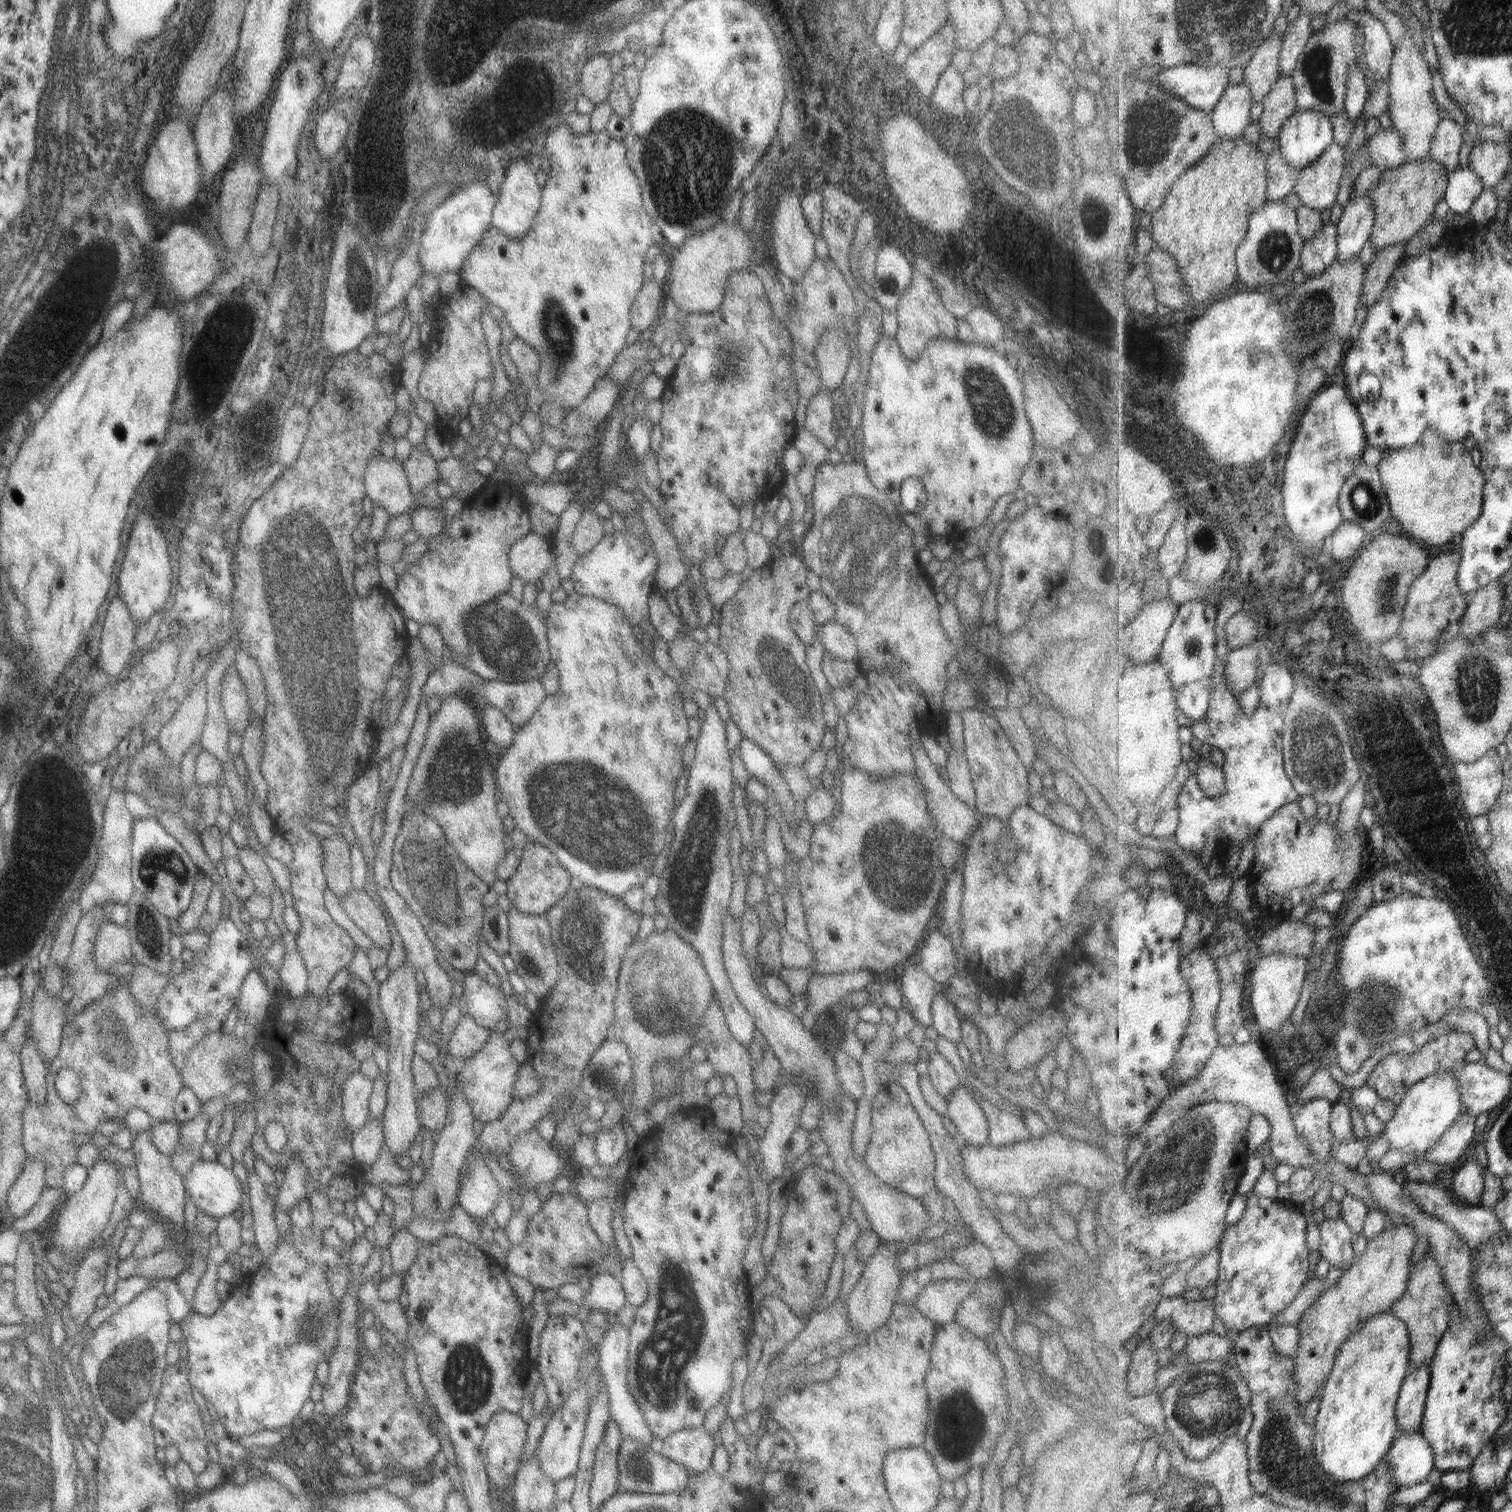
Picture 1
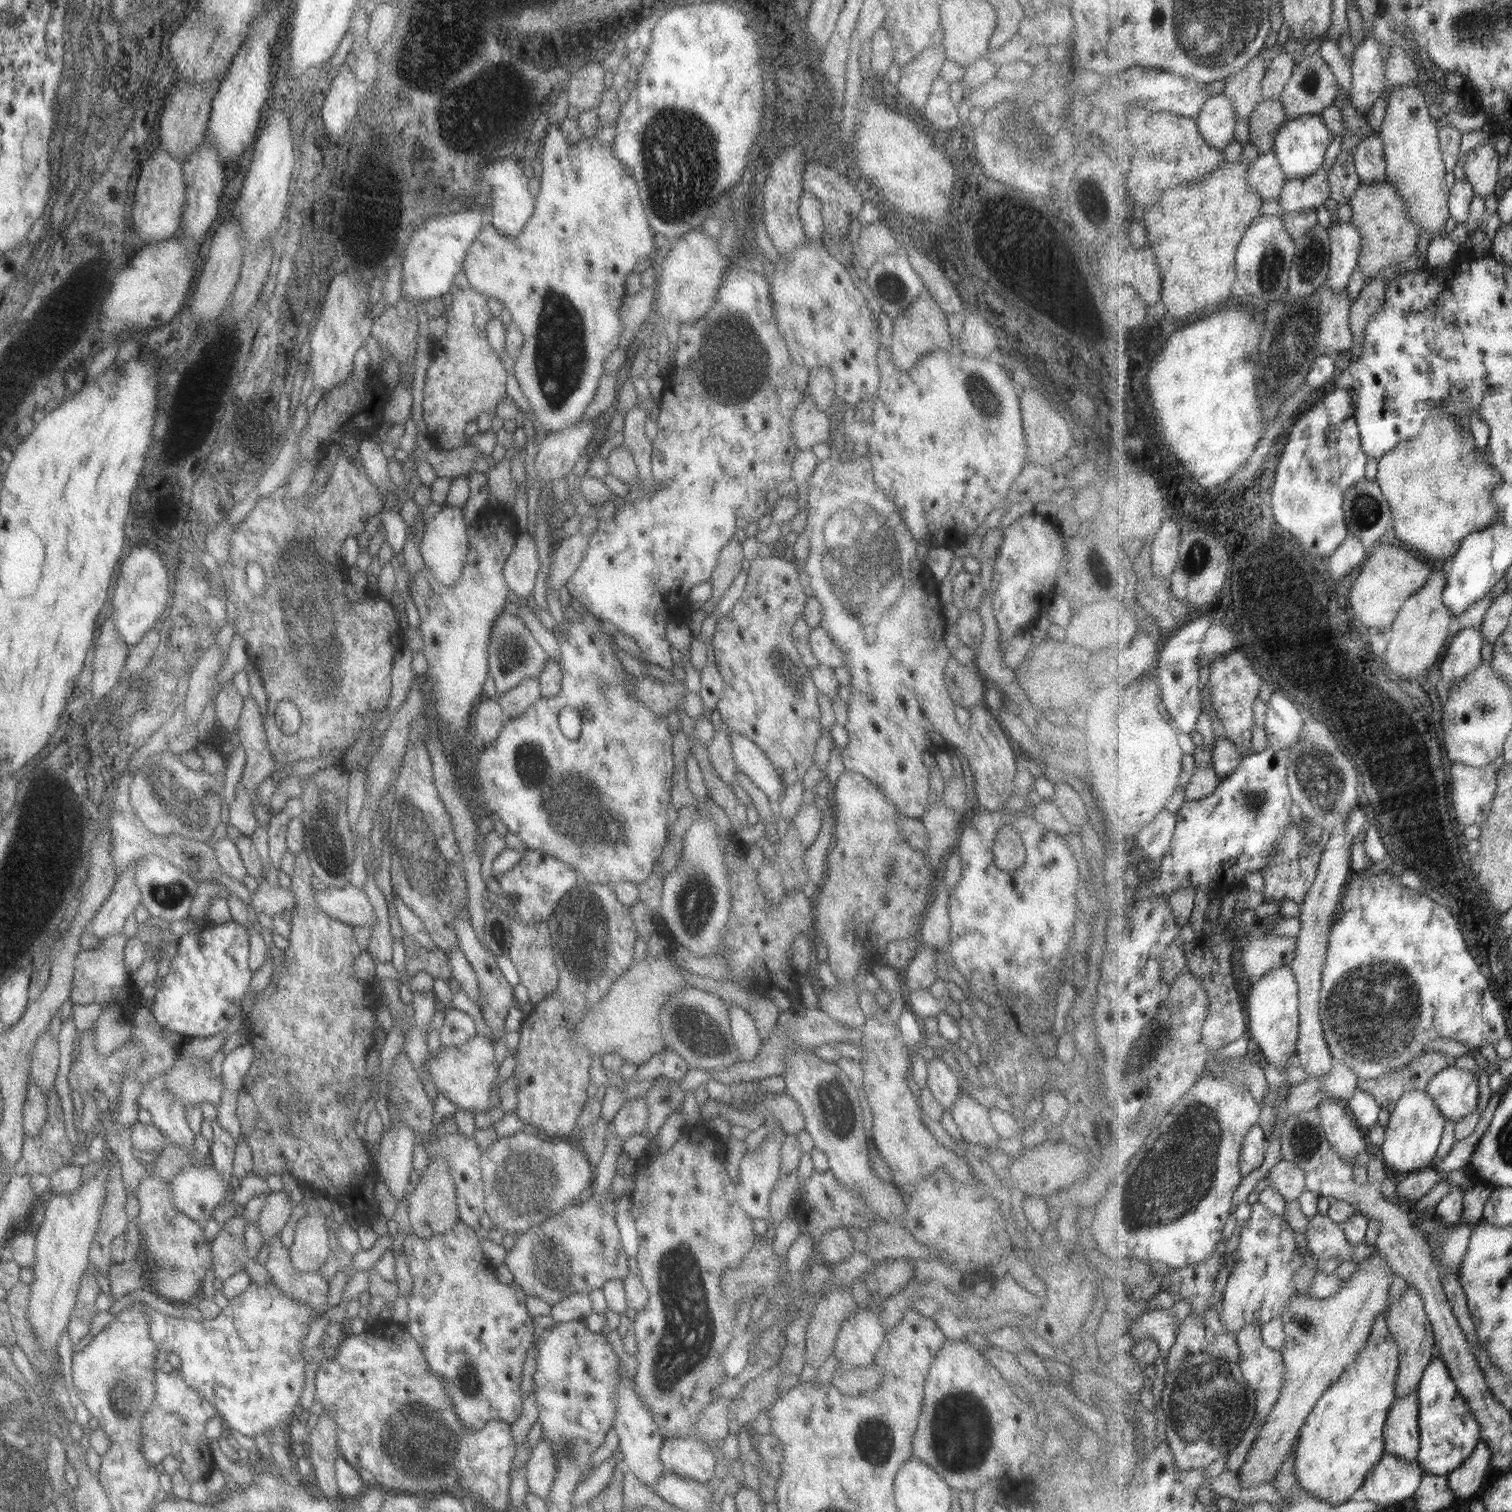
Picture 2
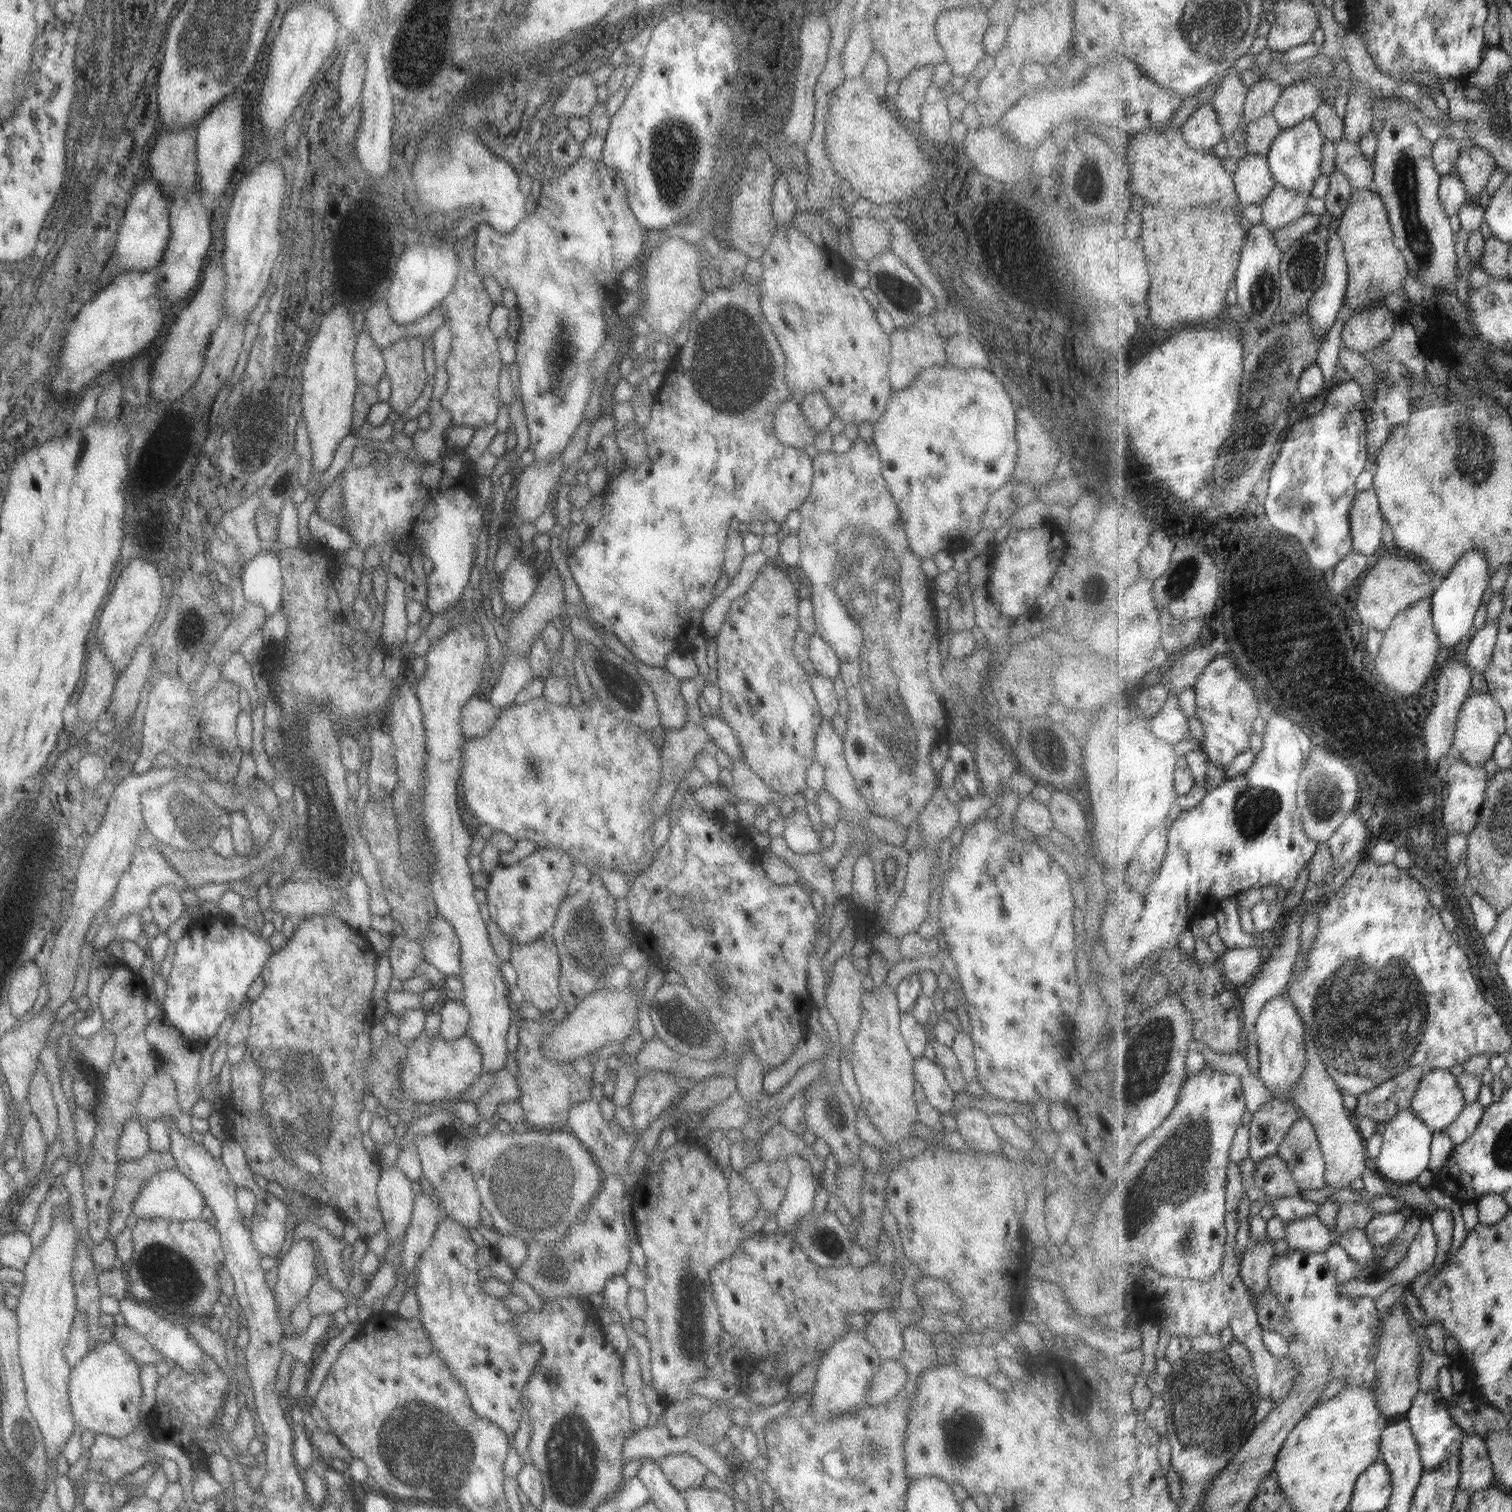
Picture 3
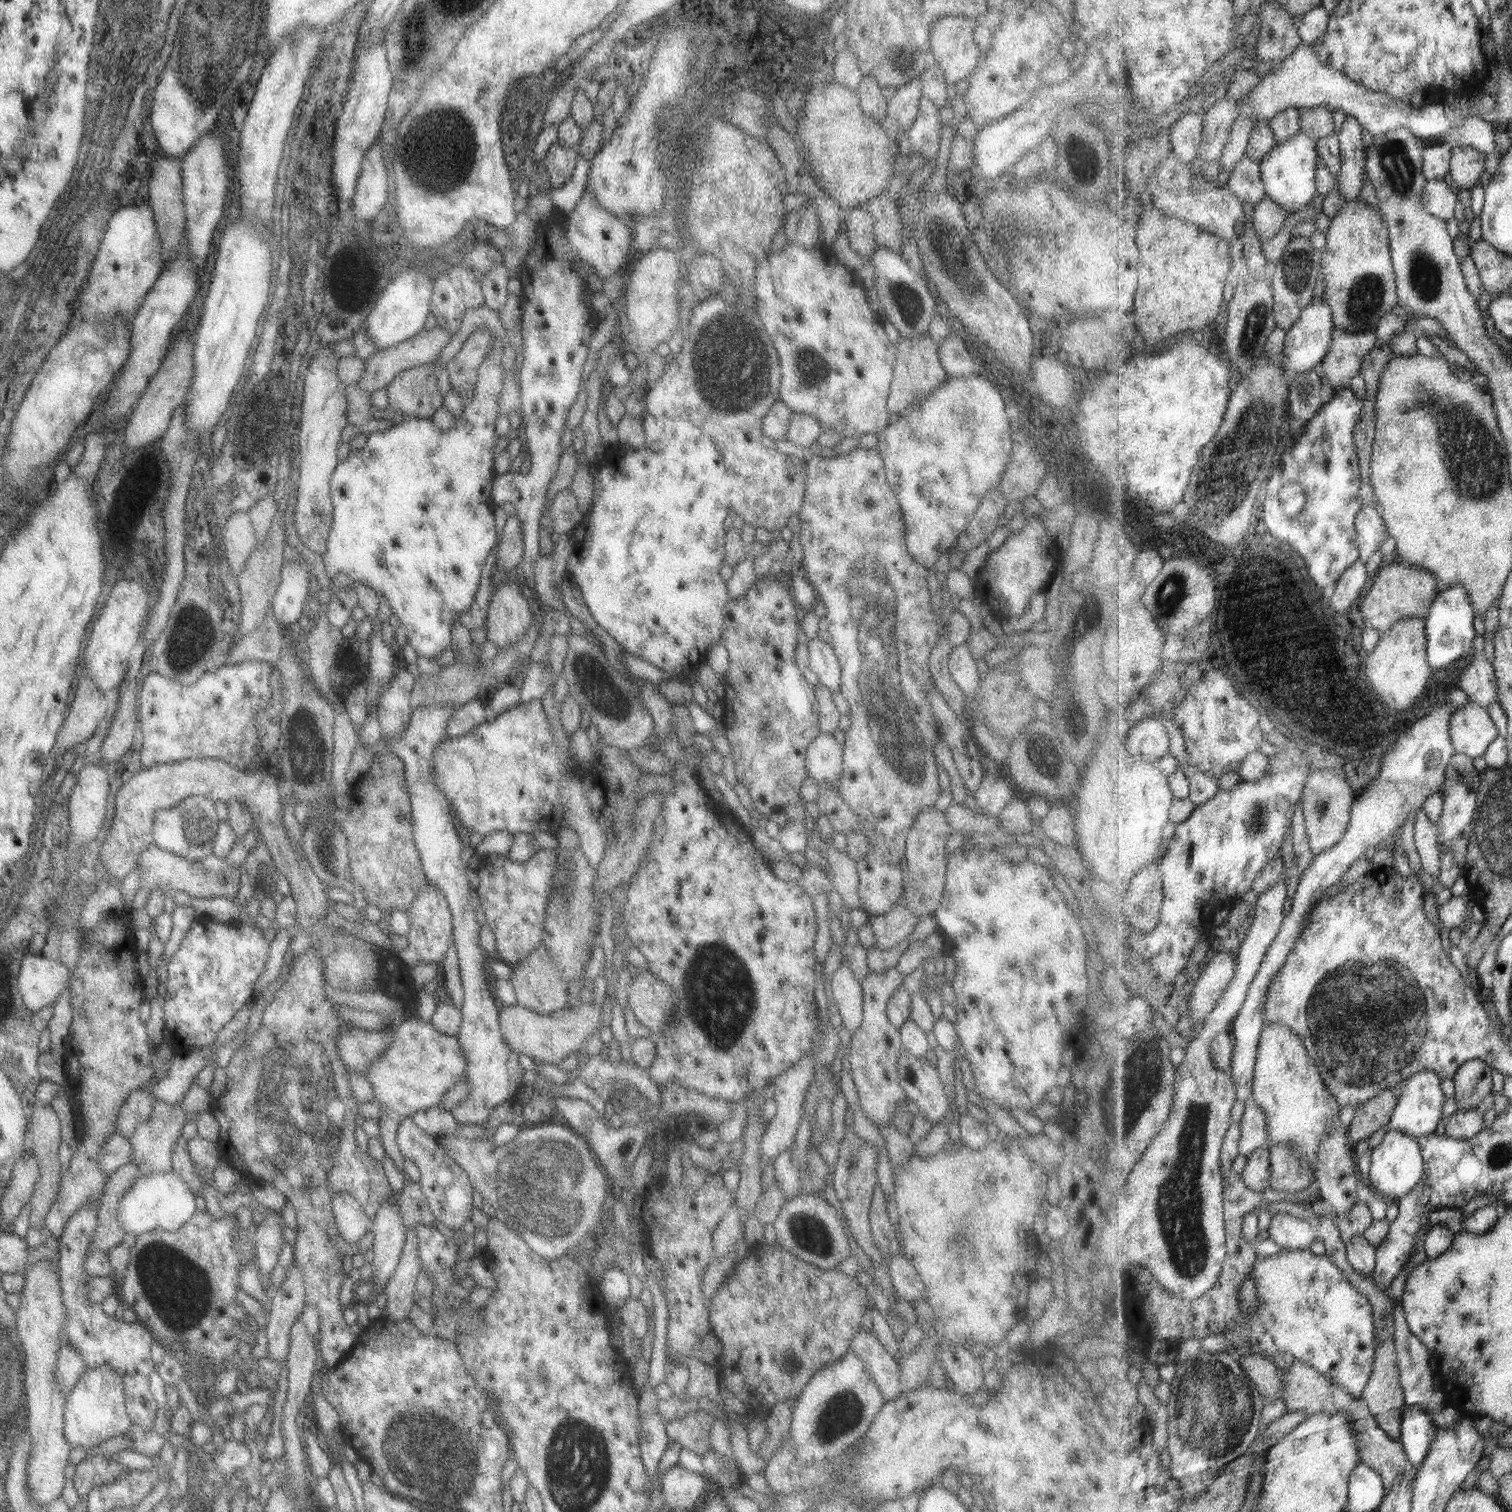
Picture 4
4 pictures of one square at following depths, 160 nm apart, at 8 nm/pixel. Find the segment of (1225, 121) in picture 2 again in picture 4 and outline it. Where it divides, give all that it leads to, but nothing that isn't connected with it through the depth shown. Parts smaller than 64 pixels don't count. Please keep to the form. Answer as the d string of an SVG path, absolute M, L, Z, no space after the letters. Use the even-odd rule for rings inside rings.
M1193 109L1180 118L1170 128L1170 139L1172 152L1180 160L1189 162L1197 156L1197 148L1201 146L1203 140L1202 114Z

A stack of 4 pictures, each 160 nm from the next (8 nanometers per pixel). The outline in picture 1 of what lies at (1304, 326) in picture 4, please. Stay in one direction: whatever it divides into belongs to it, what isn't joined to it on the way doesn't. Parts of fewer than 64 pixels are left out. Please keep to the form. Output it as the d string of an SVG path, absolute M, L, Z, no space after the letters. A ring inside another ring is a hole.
M1368 191L1344 207L1338 222L1338 259L1351 260L1361 254L1375 224L1375 209Z

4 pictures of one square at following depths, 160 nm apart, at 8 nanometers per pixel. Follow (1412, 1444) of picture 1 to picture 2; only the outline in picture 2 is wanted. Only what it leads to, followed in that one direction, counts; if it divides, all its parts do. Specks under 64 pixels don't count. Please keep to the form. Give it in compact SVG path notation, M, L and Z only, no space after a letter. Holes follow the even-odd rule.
M1385 1453L1381 1462L1367 1473L1362 1486L1365 1500L1381 1506L1407 1500L1414 1496L1425 1474L1418 1462Z

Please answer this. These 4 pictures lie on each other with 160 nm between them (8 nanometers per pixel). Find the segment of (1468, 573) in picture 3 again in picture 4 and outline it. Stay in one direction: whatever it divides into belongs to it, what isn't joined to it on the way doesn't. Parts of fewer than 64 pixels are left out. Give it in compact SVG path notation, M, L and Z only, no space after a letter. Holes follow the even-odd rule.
M1456 584L1445 592L1439 592L1433 600L1430 614L1426 618L1426 635L1428 638L1427 652L1430 665L1437 668L1447 668L1465 654L1473 651L1473 640L1475 640L1475 616L1476 612L1471 603L1471 597L1462 584Z

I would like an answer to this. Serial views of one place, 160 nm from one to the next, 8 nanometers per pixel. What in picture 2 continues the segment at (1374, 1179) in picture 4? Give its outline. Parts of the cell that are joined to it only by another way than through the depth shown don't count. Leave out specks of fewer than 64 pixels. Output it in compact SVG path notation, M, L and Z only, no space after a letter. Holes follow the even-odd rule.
M1426 1090L1406 1092L1390 1112L1386 1139L1381 1146L1384 1162L1395 1170L1408 1173L1430 1167L1441 1144L1445 1120L1433 1097Z

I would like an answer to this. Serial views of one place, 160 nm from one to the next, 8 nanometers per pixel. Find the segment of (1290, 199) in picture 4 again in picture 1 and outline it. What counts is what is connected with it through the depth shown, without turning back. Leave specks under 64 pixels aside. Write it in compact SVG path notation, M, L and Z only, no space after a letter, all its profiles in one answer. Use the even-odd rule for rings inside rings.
M1318 110L1296 111L1277 138L1282 158L1299 170L1317 162L1335 142L1331 115Z

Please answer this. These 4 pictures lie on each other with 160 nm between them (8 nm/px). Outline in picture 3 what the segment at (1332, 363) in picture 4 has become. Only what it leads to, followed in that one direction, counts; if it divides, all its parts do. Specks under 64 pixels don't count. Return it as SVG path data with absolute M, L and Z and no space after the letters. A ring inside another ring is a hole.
M1377 303L1375 307L1363 308L1361 313L1354 313L1354 315L1344 323L1344 329L1340 336L1341 347L1346 346L1351 350L1363 354L1375 350L1380 344L1388 341L1393 336L1397 326L1397 317L1398 315L1389 310L1383 303Z

